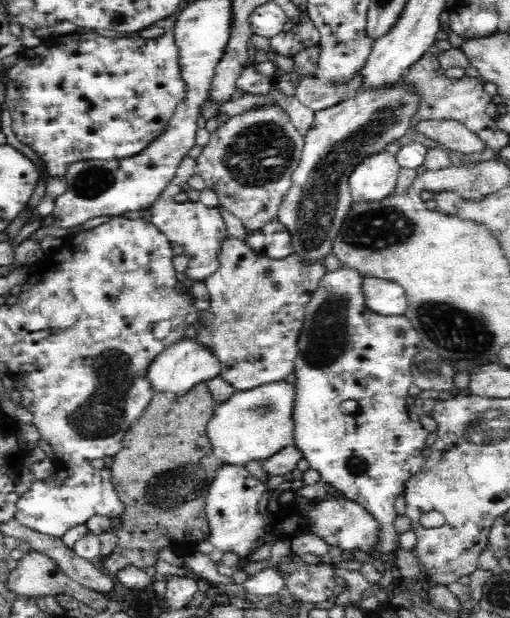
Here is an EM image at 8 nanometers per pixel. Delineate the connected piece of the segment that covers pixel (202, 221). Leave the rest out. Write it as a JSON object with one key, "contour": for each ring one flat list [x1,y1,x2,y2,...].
{"contour":[[184,157,176,172,174,178,166,185,166,188,158,195,156,202,147,209,134,212,124,212,121,216,134,219,146,219,152,222,152,225,160,230,160,233,169,238,171,242,184,247,183,256,189,259,188,269,184,273,194,281,204,281,208,276,214,274,220,268,219,253,222,244,229,237,223,215,217,207,206,207,200,201,177,202,174,199,176,194,182,192,182,184,195,174,196,161,192,157]]}

